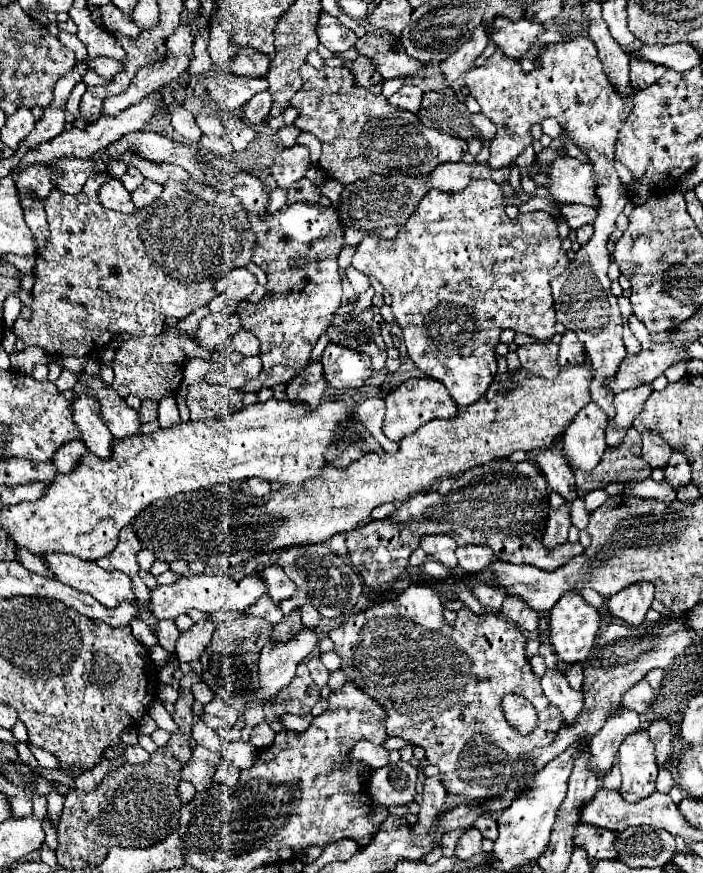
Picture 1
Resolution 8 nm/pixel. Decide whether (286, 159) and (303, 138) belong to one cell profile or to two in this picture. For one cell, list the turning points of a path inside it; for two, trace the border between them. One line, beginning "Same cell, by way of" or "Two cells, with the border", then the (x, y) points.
Two cells, with the border (296, 144), (306, 146), (309, 149), (309, 152), (311, 153), (312, 159)

